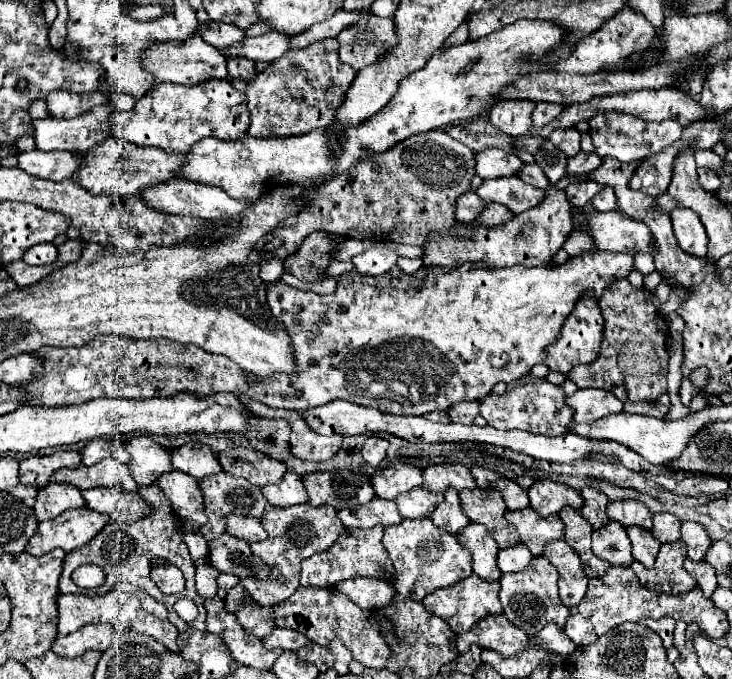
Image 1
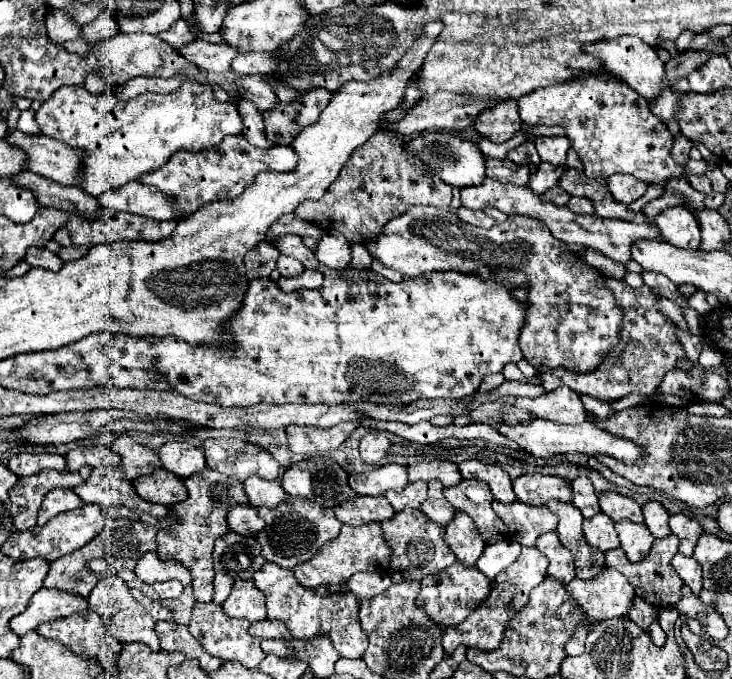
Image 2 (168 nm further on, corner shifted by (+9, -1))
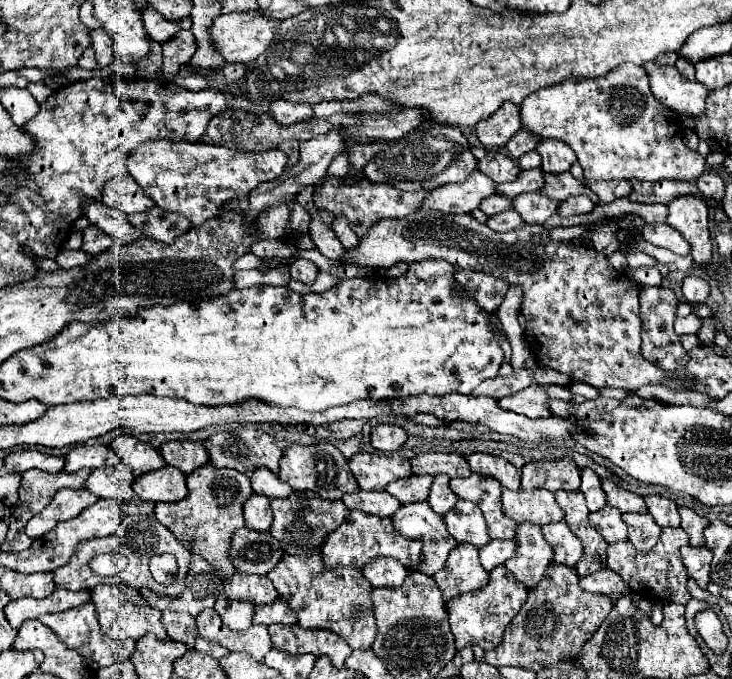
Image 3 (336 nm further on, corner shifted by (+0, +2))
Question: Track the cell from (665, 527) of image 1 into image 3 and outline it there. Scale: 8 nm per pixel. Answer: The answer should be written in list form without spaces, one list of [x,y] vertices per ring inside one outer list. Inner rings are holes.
[[[647,495],[645,503],[659,527],[679,527],[679,513],[675,501],[661,495]]]

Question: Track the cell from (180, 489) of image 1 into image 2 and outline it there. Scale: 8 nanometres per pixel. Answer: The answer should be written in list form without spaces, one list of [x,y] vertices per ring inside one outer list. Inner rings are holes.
[[[158,468],[152,474],[140,476],[132,484],[140,494],[140,498],[148,502],[160,502],[164,506],[172,506],[188,498],[188,490],[184,488],[182,480],[164,468]]]

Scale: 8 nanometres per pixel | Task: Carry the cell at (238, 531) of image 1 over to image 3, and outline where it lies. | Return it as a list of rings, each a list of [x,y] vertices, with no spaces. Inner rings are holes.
[[[253,493],[243,505],[243,515],[245,515],[245,527],[253,531],[267,531],[271,527],[269,499]]]

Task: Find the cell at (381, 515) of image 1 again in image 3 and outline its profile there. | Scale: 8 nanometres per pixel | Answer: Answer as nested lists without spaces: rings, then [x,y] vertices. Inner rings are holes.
[[[361,489],[357,493],[345,495],[343,503],[349,509],[359,509],[381,517],[391,517],[401,507],[401,503],[387,491],[361,491]]]

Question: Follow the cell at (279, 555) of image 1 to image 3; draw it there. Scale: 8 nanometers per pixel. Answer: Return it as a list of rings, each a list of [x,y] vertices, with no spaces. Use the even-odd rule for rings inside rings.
[[[295,491],[287,499],[273,499],[271,511],[273,511],[273,523],[269,533],[281,543],[283,553],[299,557],[305,557],[313,549],[319,549],[325,543],[327,535],[333,529],[337,529],[337,525],[341,525],[341,521],[345,521],[345,517],[349,515],[349,509],[341,499],[327,501],[311,491]]]

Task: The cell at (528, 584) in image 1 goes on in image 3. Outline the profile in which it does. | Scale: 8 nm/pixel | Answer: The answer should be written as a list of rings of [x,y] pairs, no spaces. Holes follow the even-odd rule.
[[[519,525],[515,539],[519,541],[517,557],[509,559],[505,567],[527,587],[535,587],[541,577],[547,573],[549,563],[553,561],[553,547],[545,541],[541,527]]]

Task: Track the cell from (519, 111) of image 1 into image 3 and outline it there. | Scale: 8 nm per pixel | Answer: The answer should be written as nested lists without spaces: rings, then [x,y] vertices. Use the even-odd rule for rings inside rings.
[[[503,103],[491,117],[475,125],[479,141],[487,147],[505,147],[509,139],[521,129],[521,107],[515,103]]]

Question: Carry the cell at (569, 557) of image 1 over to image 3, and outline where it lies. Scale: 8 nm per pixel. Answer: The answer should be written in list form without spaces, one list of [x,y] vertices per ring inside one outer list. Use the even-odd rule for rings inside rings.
[[[561,521],[561,523],[549,523],[549,525],[543,527],[543,535],[545,535],[545,539],[547,539],[547,541],[553,545],[553,549],[555,549],[555,563],[575,569],[577,561],[579,561],[581,555],[583,555],[583,545],[581,545],[581,541],[569,531],[567,523],[565,523],[565,521]]]

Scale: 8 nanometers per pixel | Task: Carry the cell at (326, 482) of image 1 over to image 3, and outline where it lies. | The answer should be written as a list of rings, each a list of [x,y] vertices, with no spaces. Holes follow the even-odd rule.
[[[319,441],[319,443],[307,445],[307,447],[301,447],[301,445],[289,447],[281,457],[279,477],[281,477],[281,481],[289,483],[297,491],[321,493],[321,497],[325,497],[329,501],[341,499],[345,493],[355,493],[359,489],[349,465],[347,465],[347,459],[329,441]]]

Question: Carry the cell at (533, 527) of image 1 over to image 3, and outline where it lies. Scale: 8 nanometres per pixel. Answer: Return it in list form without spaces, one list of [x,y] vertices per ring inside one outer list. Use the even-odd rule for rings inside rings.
[[[503,489],[501,501],[503,513],[515,523],[531,523],[543,527],[547,523],[563,521],[563,509],[557,505],[553,493],[547,489],[537,491]]]

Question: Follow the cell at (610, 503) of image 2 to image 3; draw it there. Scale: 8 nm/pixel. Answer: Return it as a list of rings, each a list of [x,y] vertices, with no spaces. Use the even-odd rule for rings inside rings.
[[[603,479],[603,491],[607,493],[607,503],[621,513],[647,513],[647,505],[641,495],[617,487],[611,479]]]

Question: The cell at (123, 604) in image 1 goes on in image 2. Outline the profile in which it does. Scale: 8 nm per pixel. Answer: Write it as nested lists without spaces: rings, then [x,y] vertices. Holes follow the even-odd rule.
[[[42,588],[30,598],[28,608],[10,620],[10,628],[18,636],[24,636],[26,632],[36,630],[44,622],[66,618],[86,608],[88,608],[88,600],[82,596],[78,598],[78,596],[72,596],[70,592]]]

